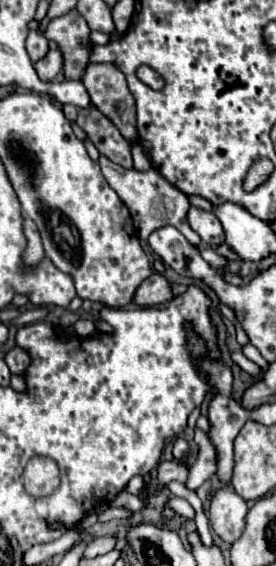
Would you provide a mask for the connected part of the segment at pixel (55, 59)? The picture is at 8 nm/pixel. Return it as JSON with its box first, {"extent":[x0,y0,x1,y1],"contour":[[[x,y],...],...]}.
{"extent":[35,47,63,81],"contour":[[[53,47],[43,59],[35,63],[35,71],[41,81],[53,81],[61,69],[63,69],[63,55],[57,47]]]}

